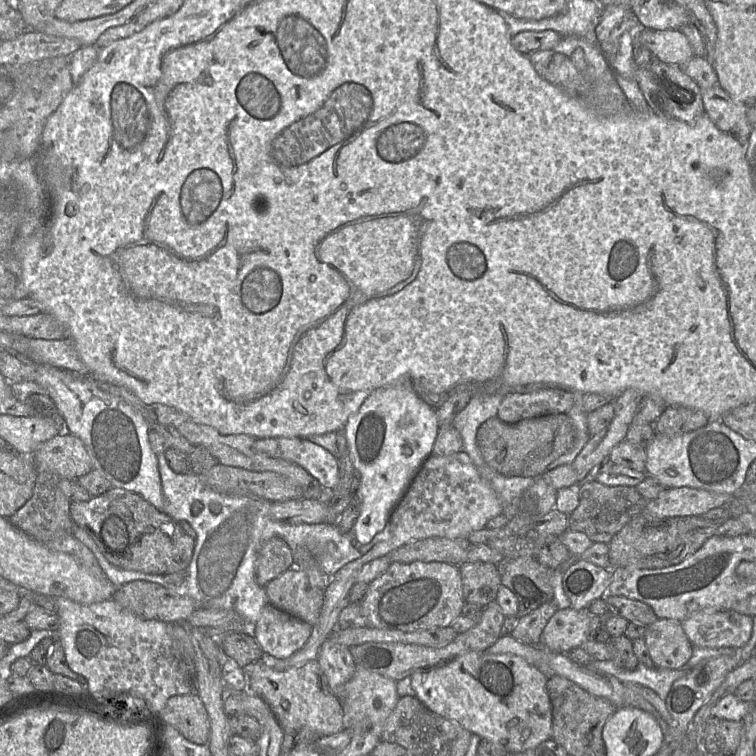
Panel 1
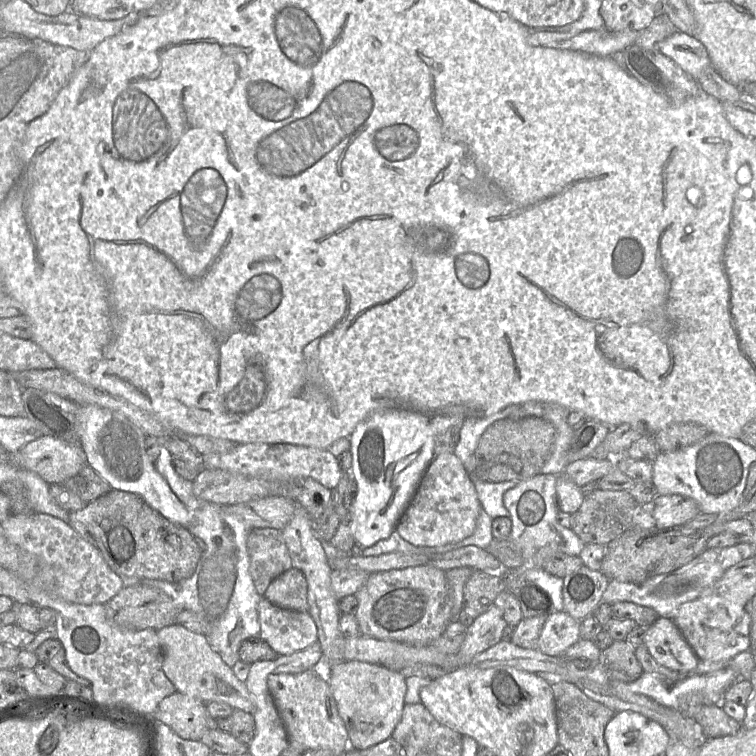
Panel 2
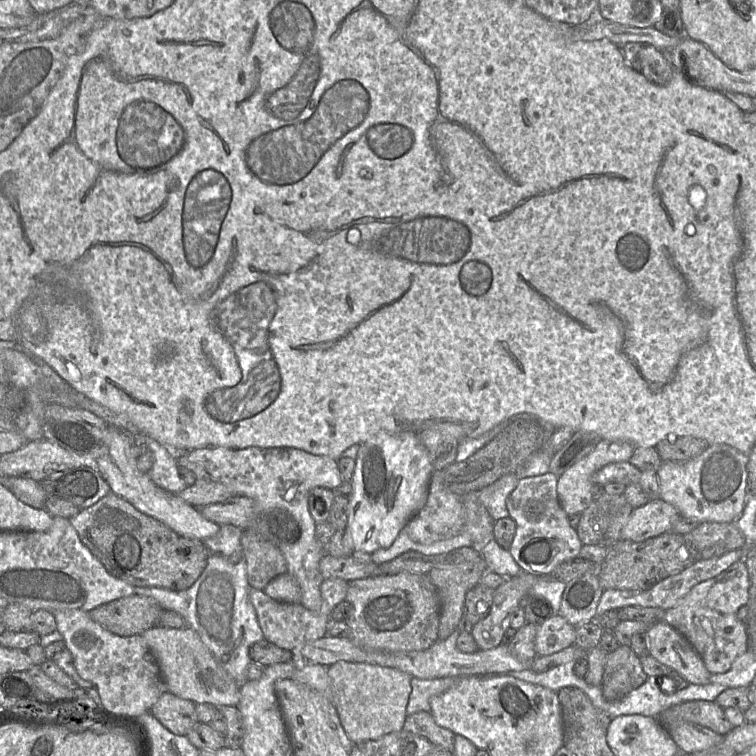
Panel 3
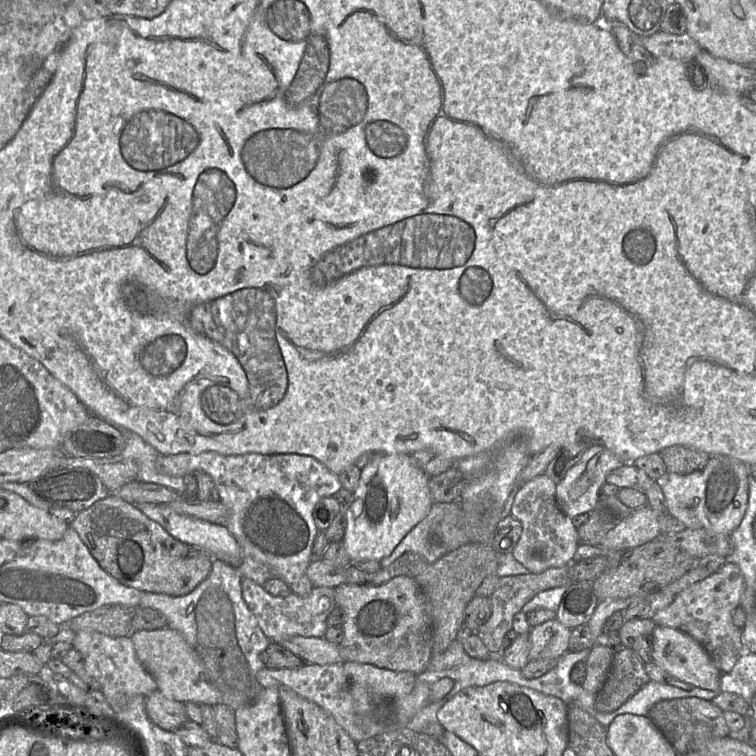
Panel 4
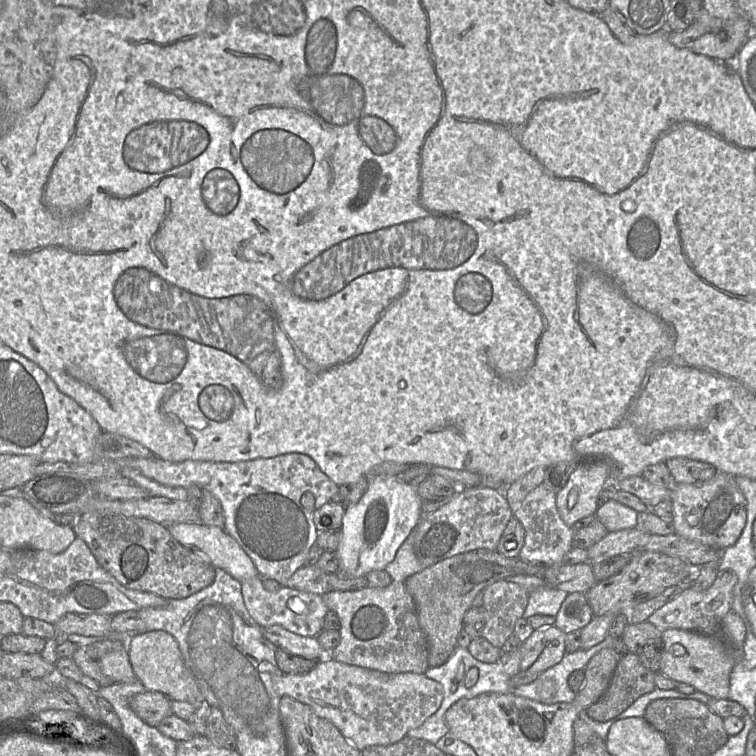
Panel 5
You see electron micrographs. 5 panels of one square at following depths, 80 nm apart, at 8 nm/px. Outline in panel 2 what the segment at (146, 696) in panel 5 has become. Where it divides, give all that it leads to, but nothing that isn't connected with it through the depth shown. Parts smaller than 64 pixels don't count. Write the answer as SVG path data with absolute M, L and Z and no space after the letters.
M177 691L165 697L152 715L187 740L200 741L212 727L206 704Z

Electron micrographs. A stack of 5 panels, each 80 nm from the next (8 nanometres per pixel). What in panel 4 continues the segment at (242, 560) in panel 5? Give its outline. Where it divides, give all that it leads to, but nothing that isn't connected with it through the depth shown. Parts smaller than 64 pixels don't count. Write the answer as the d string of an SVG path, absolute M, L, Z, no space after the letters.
M140 503L135 505L144 515L160 524L171 536L189 545L199 546L213 558L219 558L238 567L243 561L240 545L225 525L219 525L198 518L174 512L165 503Z

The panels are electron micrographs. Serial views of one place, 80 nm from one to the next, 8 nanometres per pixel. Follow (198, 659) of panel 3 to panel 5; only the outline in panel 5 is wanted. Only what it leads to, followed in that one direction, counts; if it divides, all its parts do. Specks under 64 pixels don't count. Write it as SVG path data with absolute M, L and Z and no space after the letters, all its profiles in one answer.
M162 630L138 633L130 641L128 654L132 669L146 691L158 691L170 700L195 705L204 701L196 680L184 665L178 643L171 634Z

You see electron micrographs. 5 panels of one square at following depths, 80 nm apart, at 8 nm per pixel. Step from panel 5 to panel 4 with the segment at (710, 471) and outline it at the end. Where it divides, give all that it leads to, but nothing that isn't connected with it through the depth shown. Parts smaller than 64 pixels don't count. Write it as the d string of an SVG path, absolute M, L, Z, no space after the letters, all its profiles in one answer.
M684 445L669 446L659 454L668 472L679 475L687 475L702 470L710 458L707 453Z

